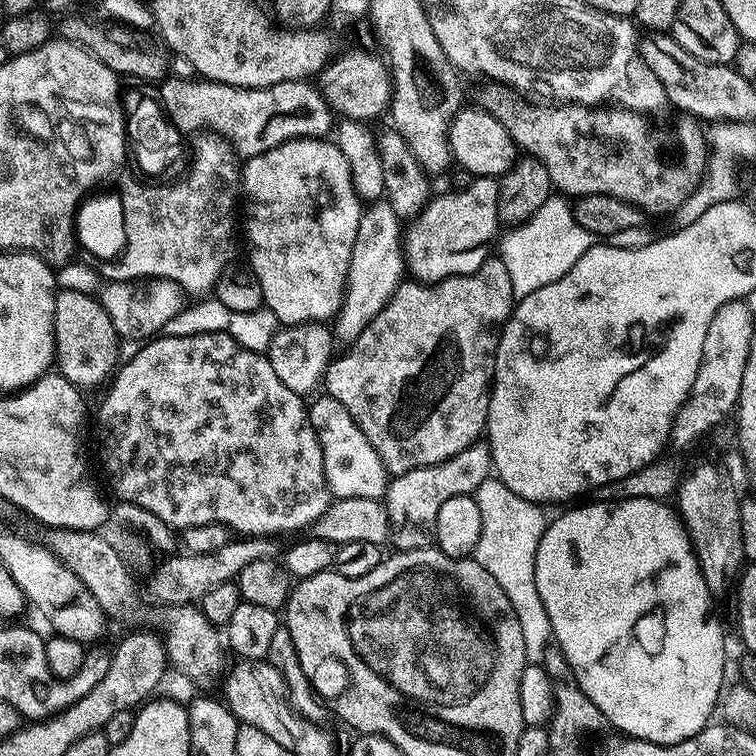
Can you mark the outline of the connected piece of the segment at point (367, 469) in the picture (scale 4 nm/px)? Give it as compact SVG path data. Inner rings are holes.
M320 394L316 401L311 401L308 417L322 448L324 474L328 491L333 497L342 500L346 498L380 500L388 490L390 477L382 466L378 454L370 446L370 442L366 442L366 434L362 434L354 418L350 418L350 410L346 410L346 406L342 406L342 402L338 402L334 397Z

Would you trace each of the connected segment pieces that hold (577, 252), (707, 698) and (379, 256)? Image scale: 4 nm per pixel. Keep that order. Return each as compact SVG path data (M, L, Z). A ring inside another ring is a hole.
M560 194L549 196L527 223L505 231L503 236L498 255L510 274L512 294L517 301L534 294L534 290L542 290L542 286L550 286L550 282L558 282L558 278L562 278L562 274L566 274L594 243L594 237L578 226L572 204Z
M630 498L630 499L629 499L629 500L618 500L618 501L615 501L615 502L591 502L591 503L592 503L592 504L584 504L584 505L582 505L582 506L581 506L581 508L572 508L572 507L569 507L569 508L568 508L568 509L567 509L567 510L564 510L564 511L568 511L568 510L569 510L569 512L564 512L564 513L562 513L562 514L561 514L561 516L560 516L560 517L558 517L558 518L557 518L557 520L556 520L556 521L554 521L554 522L553 522L553 524L552 524L552 521L551 521L551 523L549 523L549 524L548 524L548 525L547 525L547 527L545 527L545 529L544 529L544 533L543 533L543 534L542 534L542 542L538 542L538 554L537 554L537 555L536 555L536 561L535 561L535 562L534 562L534 578L535 578L535 579L536 579L536 585L537 585L537 586L538 586L538 598L542 598L542 602L543 602L543 603L544 603L544 605L545 605L545 606L546 606L546 614L547 614L547 615L548 615L548 617L549 617L549 618L550 618L550 626L551 626L551 627L552 627L552 635L553 635L553 637L554 637L554 640L555 640L555 643L556 643L556 644L557 644L557 645L558 645L558 647L559 647L559 649L560 649L560 651L561 651L561 652L563 652L563 654L564 654L564 657L565 657L565 658L566 658L566 662L567 662L567 663L568 663L568 665L569 665L569 666L570 666L570 670L571 670L571 671L572 671L572 672L573 672L573 674L574 674L574 675L575 675L575 676L576 676L576 681L577 681L577 682L578 682L578 686L579 686L579 687L580 687L580 689L582 689L582 690L583 690L583 691L584 691L584 693L585 693L585 694L586 694L586 698L590 698L590 702L594 702L594 706L598 706L598 710L602 710L602 714L603 714L603 715L604 715L604 719L605 719L605 721L607 721L607 723L608 723L608 724L609 724L609 725L611 725L611 727L612 727L612 724L613 724L613 726L614 726L614 727L616 727L616 728L617 728L617 730L618 730L618 731L620 731L620 732L624 732L624 733L620 733L620 734L623 734L623 735L624 735L624 736L625 736L625 737L628 737L628 738L631 738L631 739L633 739L633 740L648 740L648 741L650 741L650 742L651 742L651 743L652 743L652 744L677 744L677 743L678 743L678 742L682 742L682 741L683 741L683 740L685 740L685 739L686 739L686 738L690 738L690 737L691 737L691 736L693 736L693 735L694 735L694 734L698 734L698 733L699 733L699 732L700 732L700 731L702 731L702 730L703 730L703 729L704 729L704 728L706 728L706 727L708 727L708 725L709 725L709 723L710 723L710 721L711 721L711 720L712 720L712 719L713 719L713 716L712 716L712 711L714 711L714 710L715 710L715 708L716 708L716 711L717 711L717 708L718 708L718 705L719 705L719 704L720 704L720 703L721 703L721 700L722 700L722 689L723 689L723 688L724 688L724 687L725 687L725 684L724 684L724 628L723 628L723 626L722 626L722 625L720 625L720 620L719 620L719 618L718 618L718 617L716 617L716 616L715 616L715 614L714 614L714 613L712 613L712 603L714 603L714 597L713 597L713 595L712 595L712 593L711 593L711 592L709 592L709 590L708 590L708 587L707 587L707 586L706 586L706 578L702 578L702 570L701 570L701 569L700 569L700 563L699 563L699 562L698 562L698 558L697 558L697 557L696 557L696 551L694 551L694 550L693 550L693 549L692 549L692 540L691 540L691 539L690 539L690 537L689 537L689 536L688 536L688 531L687 531L687 530L686 530L686 529L685 529L685 528L684 528L684 521L683 521L683 520L681 520L681 518L680 518L680 513L679 513L679 511L677 511L677 509L676 509L676 508L675 508L675 507L673 507L673 505L672 505L672 504L671 504L671 503L668 503L668 502L661 502L661 501L658 501L658 500L651 500L651 499L650 499L650 498Z
M381 198L360 213L360 225L350 258L348 282L344 285L344 301L340 303L340 310L334 317L335 339L344 340L343 342L356 340L358 334L362 334L366 326L370 326L382 306L386 306L386 302L405 276L402 224L392 212L387 199Z

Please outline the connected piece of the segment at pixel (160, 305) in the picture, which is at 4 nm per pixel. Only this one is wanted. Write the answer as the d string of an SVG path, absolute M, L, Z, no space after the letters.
M155 278L139 280L113 280L107 283L98 294L100 305L110 314L116 335L125 341L144 342L163 333L171 320L177 319L186 307L186 293L173 280Z

